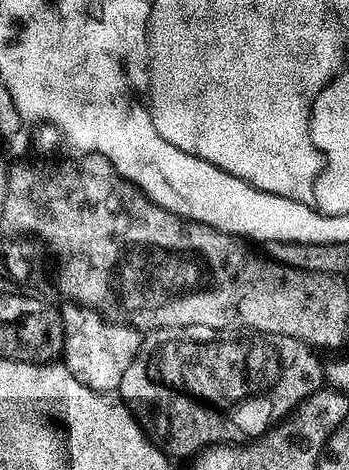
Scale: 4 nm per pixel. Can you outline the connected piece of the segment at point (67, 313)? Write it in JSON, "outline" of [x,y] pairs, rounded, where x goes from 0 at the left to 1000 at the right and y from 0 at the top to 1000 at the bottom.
{"outline":[[[189,643],[189,649],[175,649],[172,662],[178,689],[189,702],[189,783],[241,821],[278,834],[324,836],[355,804],[355,787],[378,779],[395,738],[410,728],[410,709],[361,685],[307,677],[281,657],[221,643]]]}

